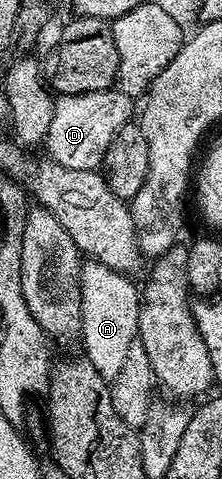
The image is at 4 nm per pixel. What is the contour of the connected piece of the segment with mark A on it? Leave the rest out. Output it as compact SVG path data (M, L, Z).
M94 260L83 263L81 272L81 335L82 353L87 362L101 372L108 380L121 372L125 364L125 355L129 352L129 344L137 340L138 310L141 301L141 290L131 283L126 274L117 272L105 264Z

